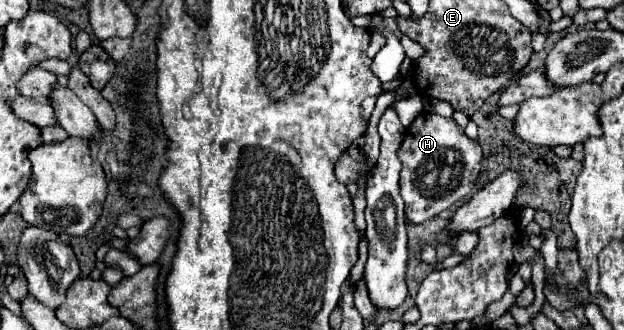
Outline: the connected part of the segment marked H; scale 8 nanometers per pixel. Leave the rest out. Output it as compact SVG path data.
M422 112L406 130L398 156L402 162L400 186L406 204L406 220L408 224L422 224L472 192L480 174L482 148L478 142L468 140L452 118Z

